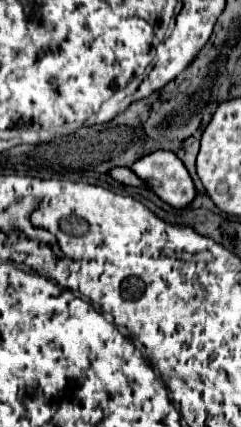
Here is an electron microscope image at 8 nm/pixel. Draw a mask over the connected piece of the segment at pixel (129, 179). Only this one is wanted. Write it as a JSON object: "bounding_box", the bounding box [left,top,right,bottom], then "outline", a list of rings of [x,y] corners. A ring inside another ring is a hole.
{"bounding_box":[109,167,145,187],"outline":[[[113,167],[113,169],[109,171],[109,175],[111,175],[115,181],[123,183],[123,185],[145,187],[145,185],[143,185],[143,181],[141,181],[141,179],[137,179],[137,177],[133,175],[133,171],[131,171],[131,169],[127,169],[127,167]]]}

